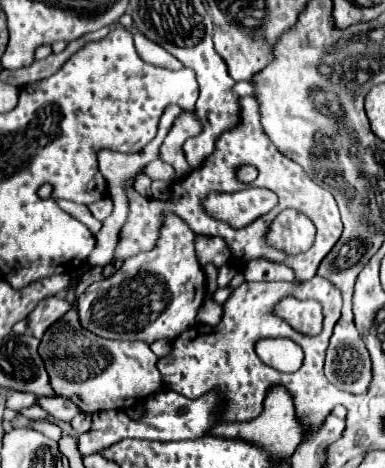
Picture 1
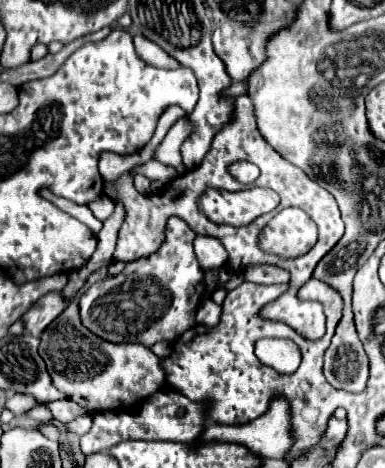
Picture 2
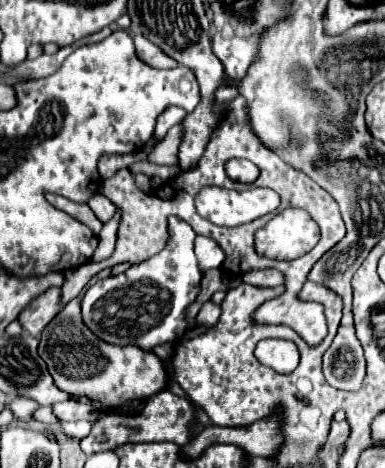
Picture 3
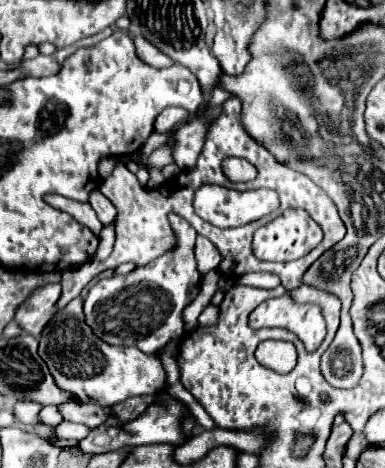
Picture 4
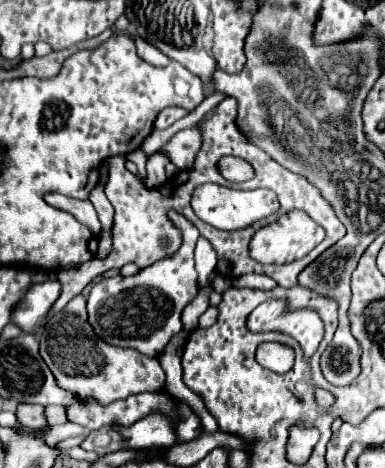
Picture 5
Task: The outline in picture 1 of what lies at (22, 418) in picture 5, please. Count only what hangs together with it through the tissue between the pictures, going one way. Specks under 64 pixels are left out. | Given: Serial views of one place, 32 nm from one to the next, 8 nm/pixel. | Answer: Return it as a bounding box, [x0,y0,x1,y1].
[6,392,36,414]

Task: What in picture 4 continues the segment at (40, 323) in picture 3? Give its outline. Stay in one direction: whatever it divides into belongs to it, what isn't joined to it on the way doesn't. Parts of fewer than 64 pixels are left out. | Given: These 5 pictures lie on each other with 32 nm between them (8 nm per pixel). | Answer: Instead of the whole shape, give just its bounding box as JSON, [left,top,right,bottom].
[14,284,60,336]

